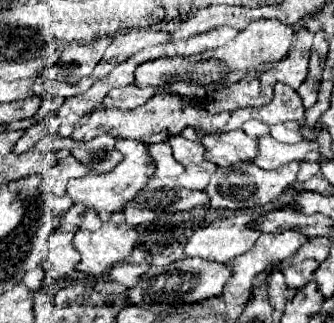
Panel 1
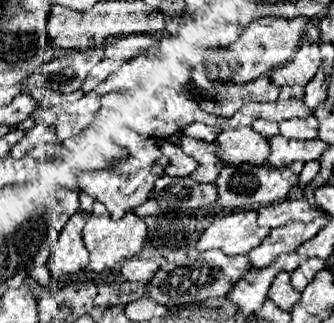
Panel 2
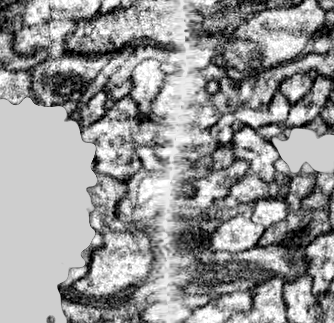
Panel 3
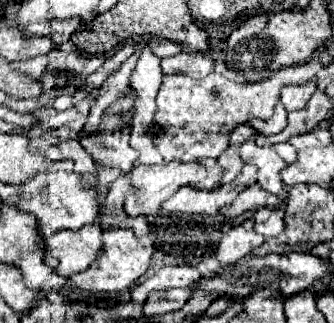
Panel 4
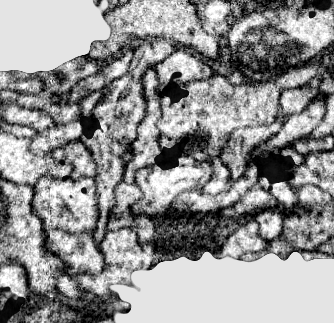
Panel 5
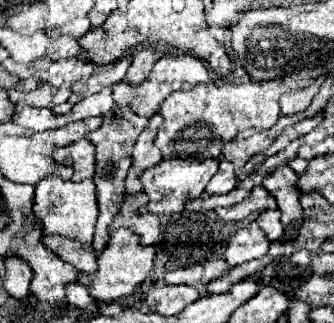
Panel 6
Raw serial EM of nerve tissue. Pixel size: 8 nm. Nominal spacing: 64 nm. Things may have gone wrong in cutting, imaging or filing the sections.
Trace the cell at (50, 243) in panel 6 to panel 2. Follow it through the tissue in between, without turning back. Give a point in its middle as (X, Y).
(69, 256)

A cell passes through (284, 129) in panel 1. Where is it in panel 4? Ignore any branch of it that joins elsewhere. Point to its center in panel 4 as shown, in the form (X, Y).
(321, 137)

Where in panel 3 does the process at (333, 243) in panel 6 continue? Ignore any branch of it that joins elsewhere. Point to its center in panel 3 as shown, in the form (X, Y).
(327, 255)

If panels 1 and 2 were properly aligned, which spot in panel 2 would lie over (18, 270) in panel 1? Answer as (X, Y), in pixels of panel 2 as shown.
(24, 265)

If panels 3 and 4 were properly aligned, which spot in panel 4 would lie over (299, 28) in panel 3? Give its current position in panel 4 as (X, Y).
(299, 35)

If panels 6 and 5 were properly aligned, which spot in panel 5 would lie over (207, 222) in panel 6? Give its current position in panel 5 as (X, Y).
(207, 222)

